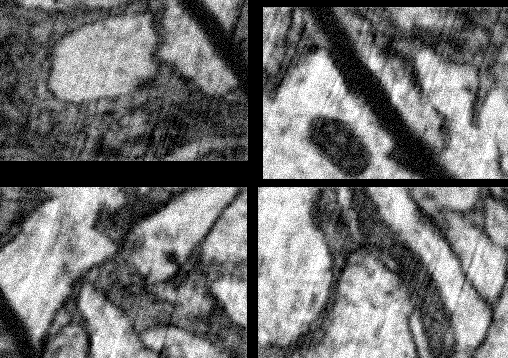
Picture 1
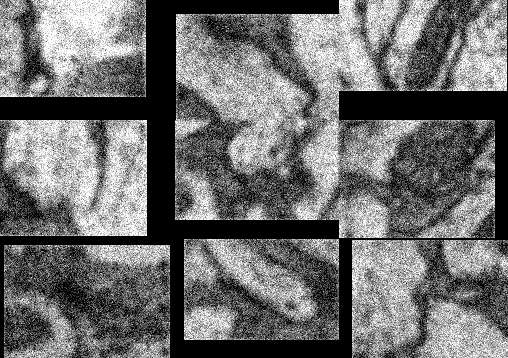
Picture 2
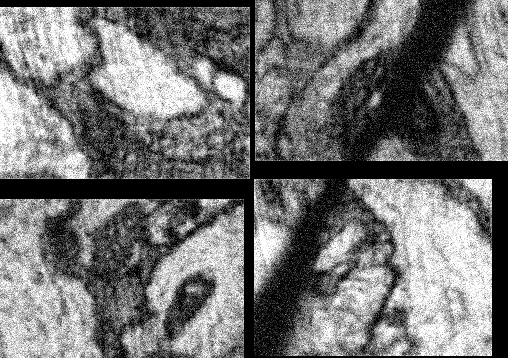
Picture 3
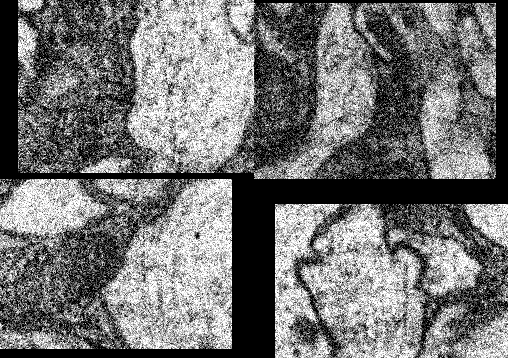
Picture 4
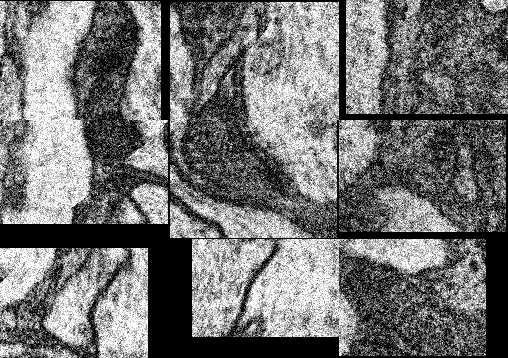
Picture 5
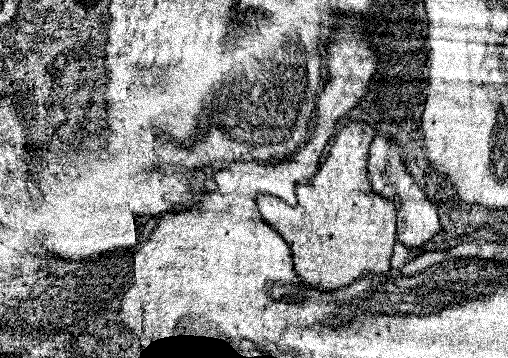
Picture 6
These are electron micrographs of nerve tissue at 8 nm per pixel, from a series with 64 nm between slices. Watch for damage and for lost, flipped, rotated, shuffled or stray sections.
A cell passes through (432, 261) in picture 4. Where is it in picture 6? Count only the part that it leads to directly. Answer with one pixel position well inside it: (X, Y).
(416, 221)

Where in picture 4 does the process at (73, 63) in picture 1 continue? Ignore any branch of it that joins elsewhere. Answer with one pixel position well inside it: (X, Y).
(52, 202)

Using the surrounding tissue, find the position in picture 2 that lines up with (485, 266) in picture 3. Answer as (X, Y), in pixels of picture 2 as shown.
(113, 6)

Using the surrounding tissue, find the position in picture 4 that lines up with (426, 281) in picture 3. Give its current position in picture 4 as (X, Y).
(279, 285)

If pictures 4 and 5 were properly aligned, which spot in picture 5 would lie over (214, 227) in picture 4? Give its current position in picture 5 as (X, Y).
(304, 247)

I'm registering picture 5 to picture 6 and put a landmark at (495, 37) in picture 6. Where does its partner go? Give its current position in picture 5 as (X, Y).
(12, 99)

